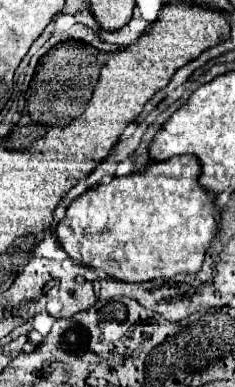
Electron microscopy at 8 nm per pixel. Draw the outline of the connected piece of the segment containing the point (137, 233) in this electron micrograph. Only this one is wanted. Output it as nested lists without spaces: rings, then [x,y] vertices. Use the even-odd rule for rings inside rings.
[[[193,155],[173,156],[169,160],[157,162],[157,164],[147,164],[143,172],[137,174],[129,174],[129,176],[121,176],[121,178],[111,178],[111,182],[107,184],[99,184],[97,190],[87,190],[81,196],[77,196],[65,212],[65,218],[59,222],[57,226],[57,240],[63,246],[63,250],[69,254],[69,258],[73,258],[75,262],[95,268],[95,270],[105,270],[107,274],[111,274],[111,278],[115,280],[123,280],[123,282],[149,282],[155,278],[171,278],[175,274],[191,274],[191,272],[199,272],[203,258],[205,258],[205,250],[211,244],[211,240],[217,234],[217,224],[219,224],[219,216],[213,216],[215,204],[213,198],[199,186],[197,182],[199,178],[199,164],[197,164],[197,157]]]

